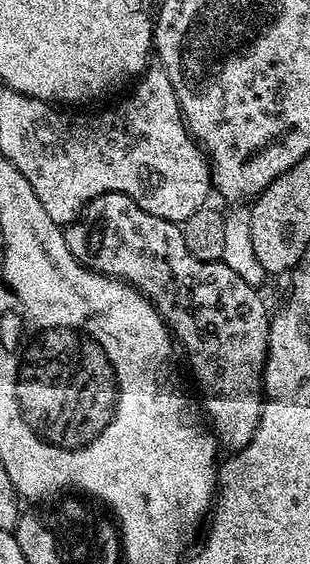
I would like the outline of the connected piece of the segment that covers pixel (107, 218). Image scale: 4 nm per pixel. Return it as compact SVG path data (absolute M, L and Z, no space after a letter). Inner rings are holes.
M104 193L93 199L81 215L65 228L64 234L72 257L76 257L80 265L89 271L129 283L153 303L170 328L177 346L186 350L190 371L202 390L201 406L213 430L217 432L219 444L225 450L227 447L230 453L245 449L248 441L252 441L262 416L262 374L266 368L270 336L271 316L268 311L266 315L266 307L258 296L259 288L248 284L239 273L221 261L209 263L192 257L179 224L140 209L140 205L136 205L136 201L124 193Z

